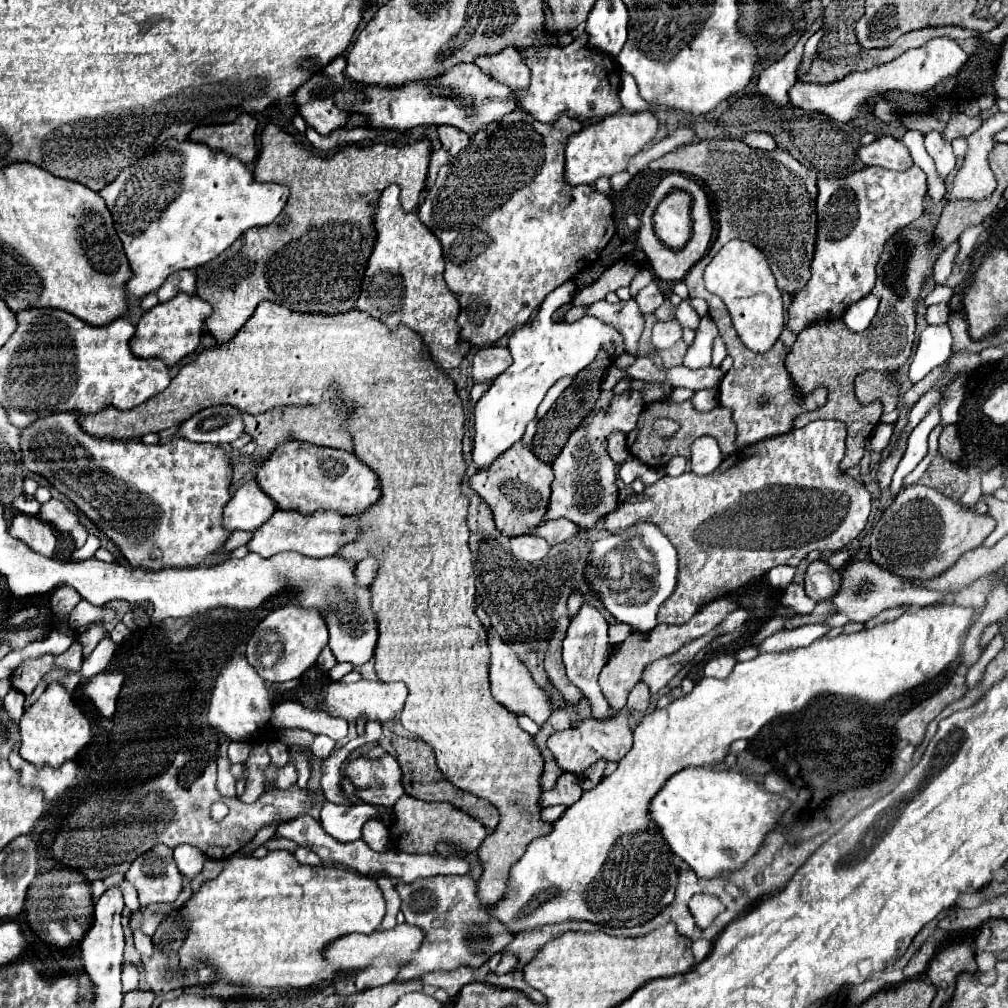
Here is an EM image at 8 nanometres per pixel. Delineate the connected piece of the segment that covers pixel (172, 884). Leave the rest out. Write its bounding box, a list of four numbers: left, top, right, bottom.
[125,845,183,905]

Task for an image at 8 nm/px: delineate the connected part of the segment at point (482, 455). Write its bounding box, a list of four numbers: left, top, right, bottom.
[473,281,625,467]

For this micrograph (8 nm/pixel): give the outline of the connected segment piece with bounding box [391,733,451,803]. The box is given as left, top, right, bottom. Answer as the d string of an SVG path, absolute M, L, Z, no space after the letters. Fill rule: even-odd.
M391 733L391 743L397 751L397 761L403 769L405 793L421 801L449 801L449 789L433 789L435 781L441 781L441 771L435 763L435 753L431 745L423 743L417 735L395 735Z

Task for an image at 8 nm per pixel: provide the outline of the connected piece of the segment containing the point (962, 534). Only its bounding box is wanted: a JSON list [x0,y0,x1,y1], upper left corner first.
[869,485,995,579]

